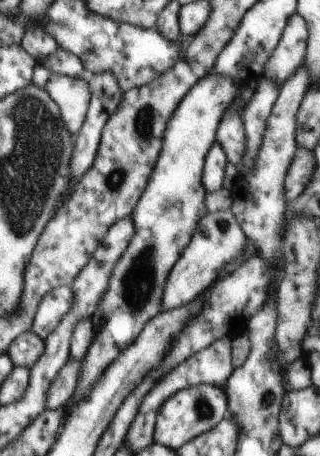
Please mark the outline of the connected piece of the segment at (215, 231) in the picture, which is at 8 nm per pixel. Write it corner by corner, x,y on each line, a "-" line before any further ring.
231,210
209,212
198,223
192,240
186,246
178,262
174,264
166,284
160,304
161,311
173,311
185,304
191,303
201,295
226,269
230,262
242,258
242,252
246,250
246,235
234,218

